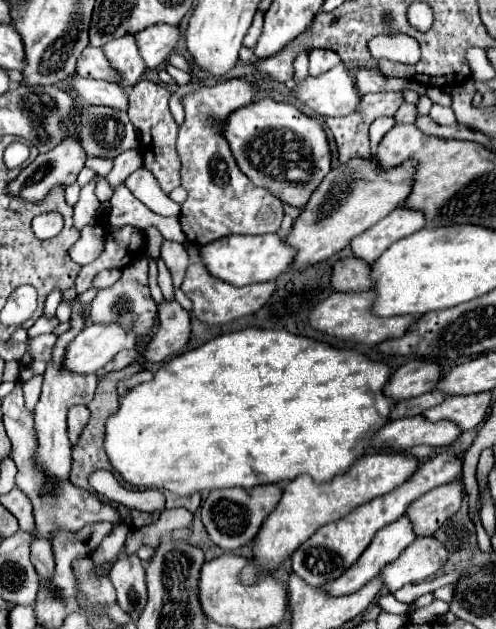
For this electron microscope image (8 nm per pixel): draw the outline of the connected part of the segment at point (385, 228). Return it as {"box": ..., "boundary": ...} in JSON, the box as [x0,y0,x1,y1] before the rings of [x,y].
{"box":[351,207,425,263],"boundary":[[[403,207],[393,209],[385,219],[363,231],[361,235],[351,239],[351,251],[355,257],[375,263],[379,255],[401,237],[407,237],[425,227],[425,219],[417,215],[417,211],[405,211]]]}

